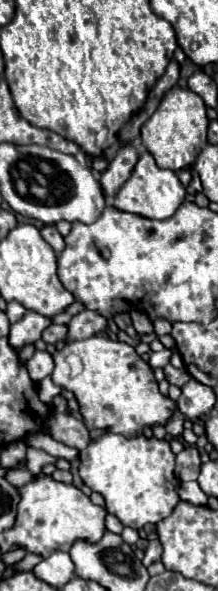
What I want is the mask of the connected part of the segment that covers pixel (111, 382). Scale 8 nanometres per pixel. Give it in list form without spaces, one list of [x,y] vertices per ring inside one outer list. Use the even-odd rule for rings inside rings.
[[[91,336],[73,344],[65,344],[65,348],[59,350],[53,358],[55,370],[51,378],[57,386],[73,392],[87,430],[101,428],[113,434],[141,436],[145,426],[165,426],[167,420],[173,416],[175,402],[159,392],[153,368],[135,352],[133,346],[125,342],[105,336]],[[67,354],[77,354],[83,360],[83,372],[75,378],[69,376],[69,366],[65,362]]]

